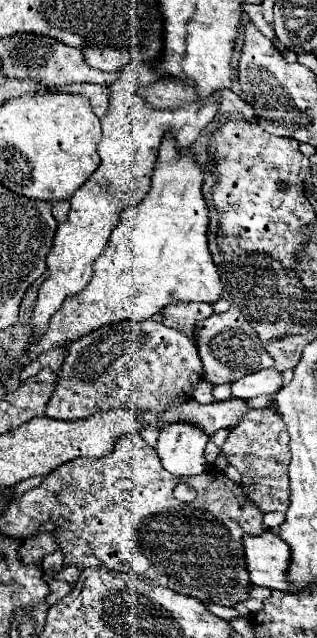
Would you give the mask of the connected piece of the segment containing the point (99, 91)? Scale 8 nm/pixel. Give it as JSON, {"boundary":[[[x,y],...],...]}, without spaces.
{"boundary":[[[74,83],[74,85],[64,85],[58,91],[66,91],[66,93],[80,93],[86,95],[92,101],[94,113],[98,117],[102,117],[104,113],[108,113],[108,105],[110,105],[110,93],[106,93],[108,89],[102,85],[90,85],[90,83]]]}

